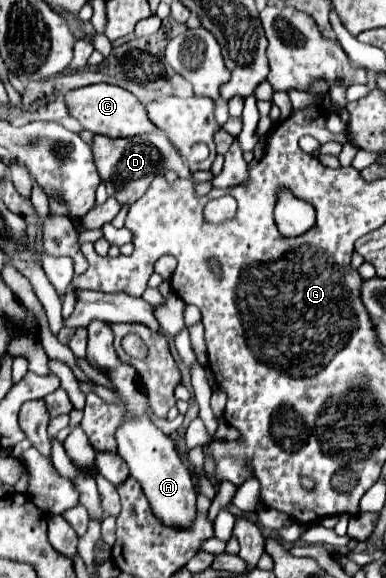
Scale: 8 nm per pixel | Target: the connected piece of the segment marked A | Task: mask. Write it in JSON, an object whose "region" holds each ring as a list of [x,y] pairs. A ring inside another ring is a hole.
{"region":[[[92,320],[88,324],[88,356],[86,360],[98,368],[108,372],[110,380],[116,384],[116,392],[126,400],[126,422],[116,430],[116,440],[118,440],[118,454],[122,460],[128,464],[130,474],[140,482],[150,508],[158,520],[162,520],[170,528],[190,528],[196,516],[196,493],[190,484],[190,470],[184,464],[184,460],[178,456],[174,442],[162,434],[146,416],[148,400],[138,388],[138,374],[134,372],[132,366],[124,364],[118,360],[114,346],[112,346],[114,334],[108,322],[102,320]]]}

